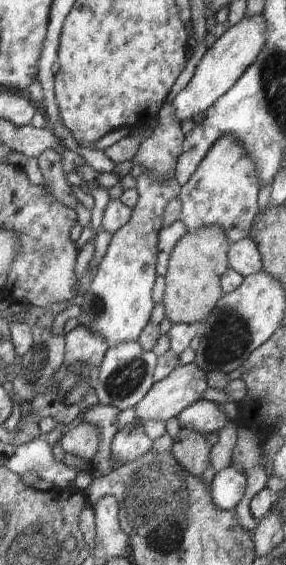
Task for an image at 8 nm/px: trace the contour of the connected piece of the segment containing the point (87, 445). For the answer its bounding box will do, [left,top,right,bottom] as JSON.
[59,423,99,463]

